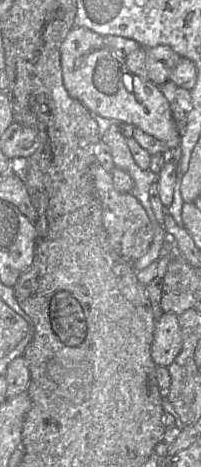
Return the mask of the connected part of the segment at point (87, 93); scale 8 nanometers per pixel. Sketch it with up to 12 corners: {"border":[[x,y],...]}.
{"border":[[74,27],[64,85],[93,114],[163,141],[181,133],[160,86],[130,72],[103,36]]}

